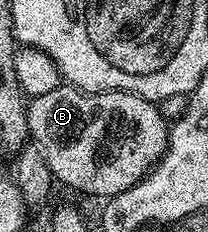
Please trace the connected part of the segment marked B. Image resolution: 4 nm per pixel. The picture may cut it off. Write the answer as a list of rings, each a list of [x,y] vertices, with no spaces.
[[[62,84],[51,92],[32,99],[28,104],[30,106],[25,111],[25,117],[32,143],[47,161],[54,179],[73,190],[99,196],[101,200],[113,197],[144,178],[165,153],[168,121],[165,122],[154,103],[138,94],[124,93],[121,90],[87,94],[76,87]]]

